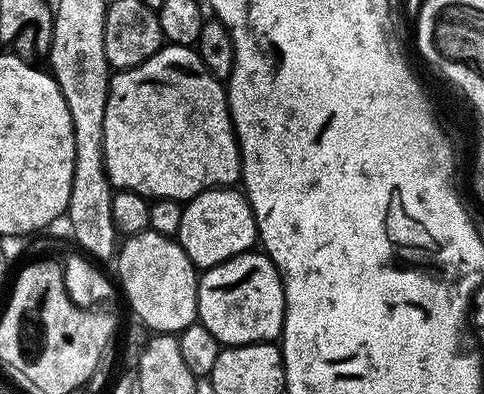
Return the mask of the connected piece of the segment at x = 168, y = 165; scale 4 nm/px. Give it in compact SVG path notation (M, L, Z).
M165 43L146 62L133 68L117 71L108 81L108 101L106 102L104 122L104 172L113 189L126 192L137 192L145 198L158 200L178 200L187 202L207 188L226 188L235 185L241 179L240 174L240 143L236 141L236 132L232 129L232 115L228 112L228 94L225 85L213 78L200 61L195 47L187 44Z

